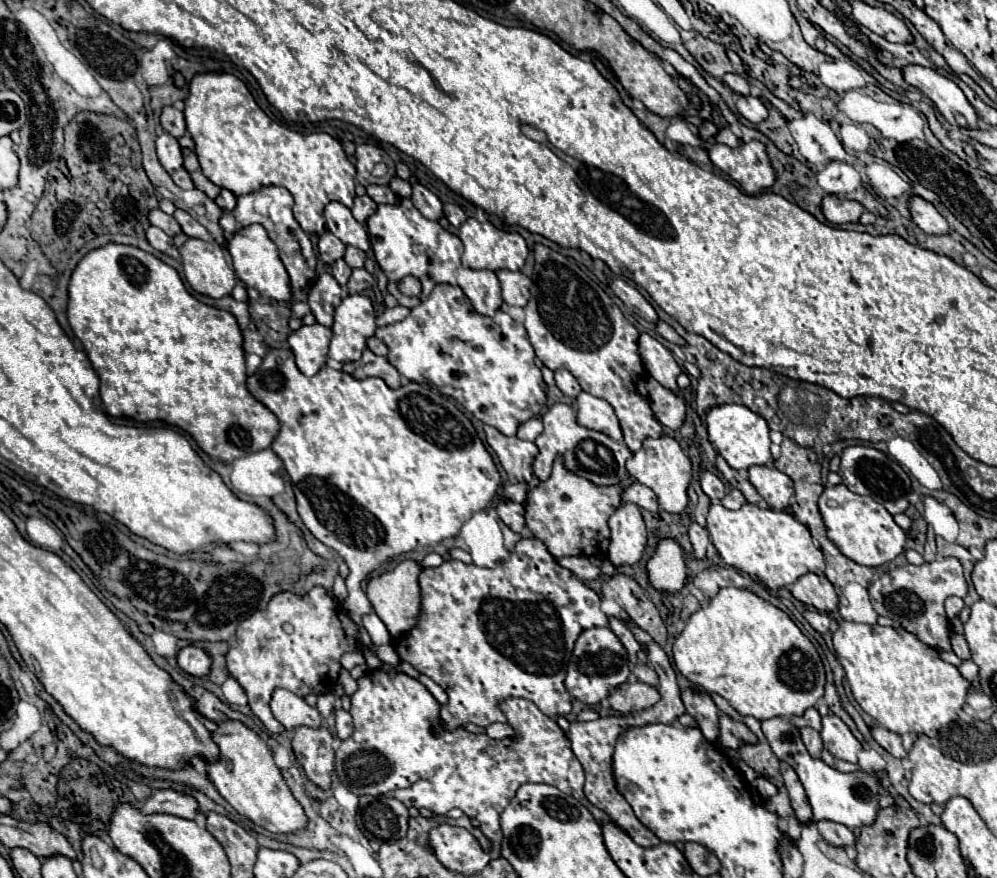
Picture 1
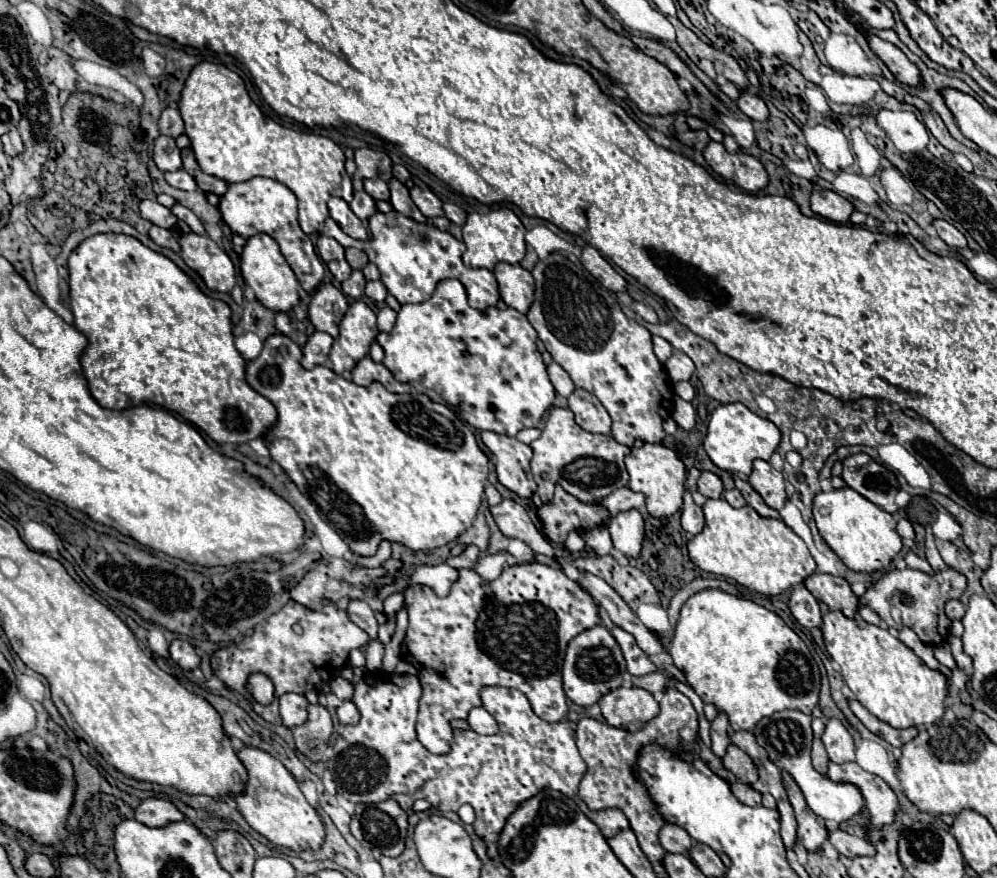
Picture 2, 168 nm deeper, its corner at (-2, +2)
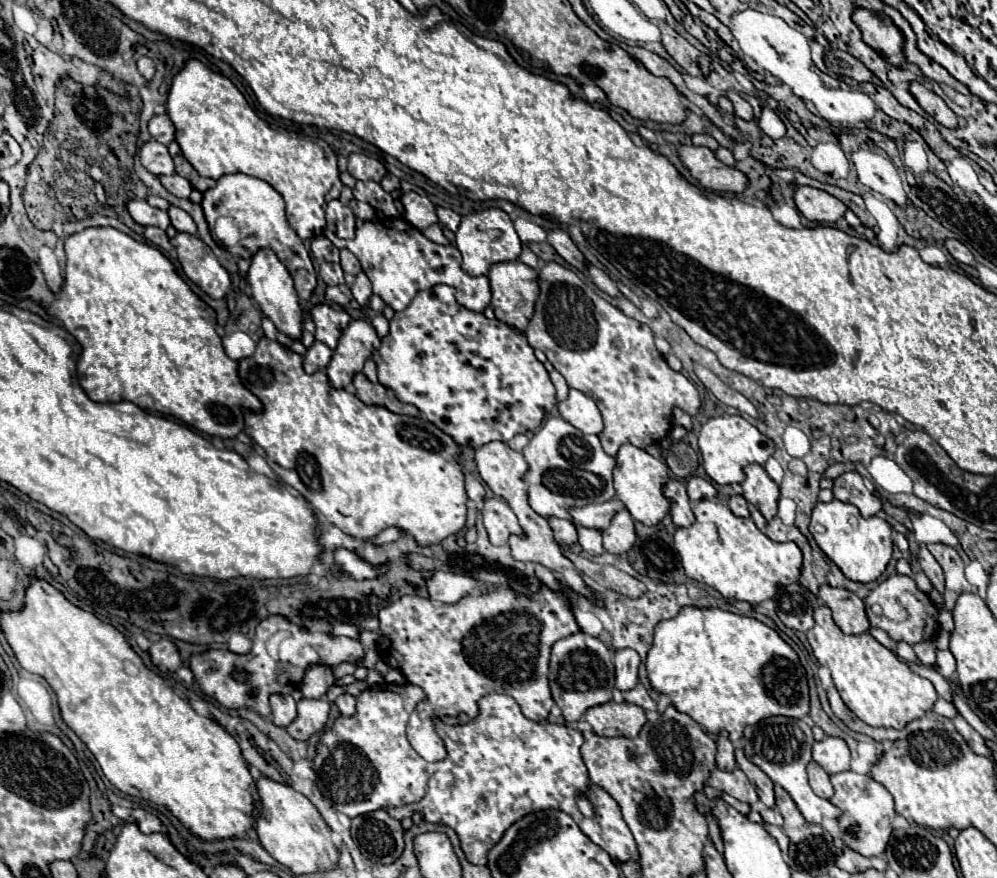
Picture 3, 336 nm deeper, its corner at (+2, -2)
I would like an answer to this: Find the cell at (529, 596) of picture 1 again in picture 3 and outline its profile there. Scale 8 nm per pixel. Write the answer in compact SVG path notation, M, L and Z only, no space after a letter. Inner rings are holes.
M499 587L487 595L481 593L475 597L463 597L455 605L433 603L419 595L403 595L399 601L381 609L379 621L379 633L389 639L389 657L395 659L407 683L419 685L427 695L427 701L415 707L407 723L407 739L425 761L441 761L447 755L439 735L433 729L431 717L467 713L475 719L479 715L477 701L489 693L505 693L513 697L525 717L545 723L551 707L555 705L547 681L551 645L579 631L573 611L563 603L563 597L547 587L541 587L541 591L531 597L519 597L511 589Z

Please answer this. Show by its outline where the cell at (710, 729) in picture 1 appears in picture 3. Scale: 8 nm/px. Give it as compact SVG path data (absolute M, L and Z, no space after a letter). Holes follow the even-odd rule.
M721 731L717 737L717 767L721 771L733 771L737 767L733 755L733 743L729 741L725 731Z

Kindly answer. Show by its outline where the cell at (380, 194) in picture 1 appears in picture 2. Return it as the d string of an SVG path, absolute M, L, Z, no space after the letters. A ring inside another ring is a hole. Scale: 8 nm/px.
M367 179L365 181L365 191L377 201L377 199L385 199L389 201L389 187L383 179Z

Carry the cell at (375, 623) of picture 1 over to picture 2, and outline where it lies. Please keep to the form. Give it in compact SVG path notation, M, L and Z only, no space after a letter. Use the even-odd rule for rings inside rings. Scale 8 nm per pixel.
M371 639L369 645L367 645L367 653L365 653L365 657L367 657L367 669L369 671L381 669L383 653L385 653L385 645L379 639Z

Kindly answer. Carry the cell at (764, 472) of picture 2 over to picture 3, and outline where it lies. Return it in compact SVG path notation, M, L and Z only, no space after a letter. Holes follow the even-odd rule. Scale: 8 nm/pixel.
M753 463L743 467L745 481L743 481L743 497L755 505L765 519L773 519L777 515L777 499L779 499L779 487L769 479L767 471Z

